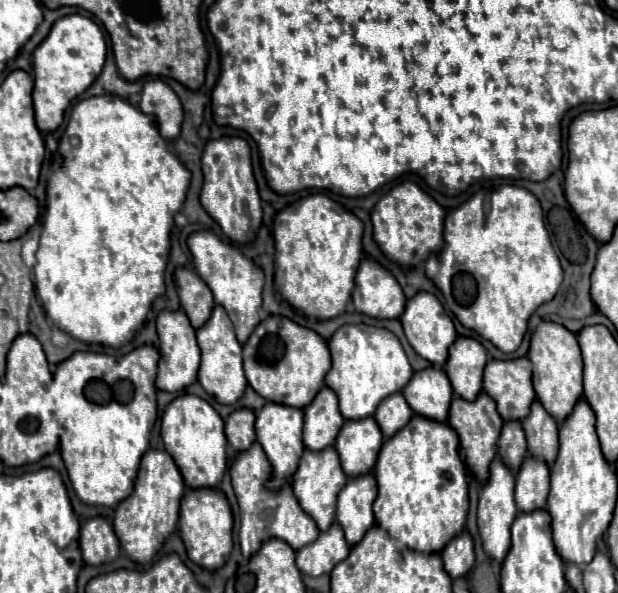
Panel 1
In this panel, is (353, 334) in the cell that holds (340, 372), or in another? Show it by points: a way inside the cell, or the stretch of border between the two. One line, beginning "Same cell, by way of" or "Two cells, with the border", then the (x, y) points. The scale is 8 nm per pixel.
Same cell, by way of (343, 365), (355, 362), (361, 340)

